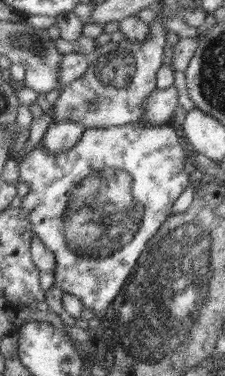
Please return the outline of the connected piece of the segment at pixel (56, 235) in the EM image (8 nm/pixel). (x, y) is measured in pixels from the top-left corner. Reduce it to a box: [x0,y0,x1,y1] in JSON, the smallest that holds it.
[18,122,189,318]

